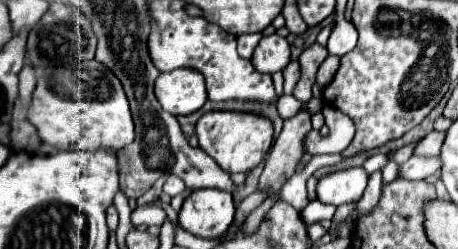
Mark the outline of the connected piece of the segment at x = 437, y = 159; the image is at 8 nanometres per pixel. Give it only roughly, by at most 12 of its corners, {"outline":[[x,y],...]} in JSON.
{"outline":[[411,156],[399,176],[423,180],[441,170],[441,156]]}

